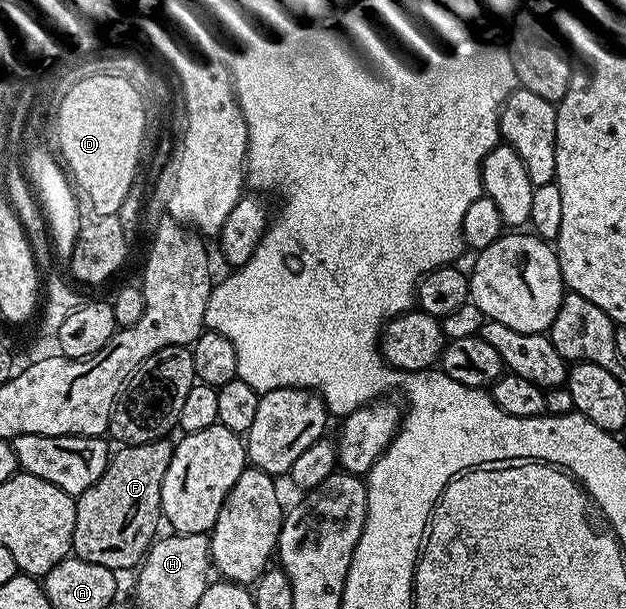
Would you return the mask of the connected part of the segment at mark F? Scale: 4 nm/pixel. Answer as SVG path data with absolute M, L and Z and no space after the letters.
M164 438L145 442L144 444L128 444L118 449L120 452L107 461L105 474L82 492L75 502L75 525L73 526L73 542L71 550L74 555L85 562L93 562L97 566L134 569L147 555L160 531L161 525L161 486L165 482L165 470L169 470L169 462L175 453L172 441Z

